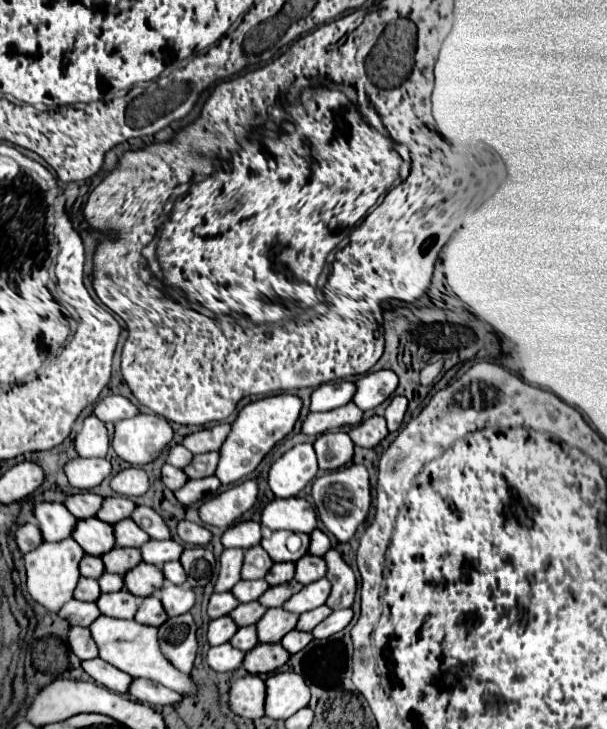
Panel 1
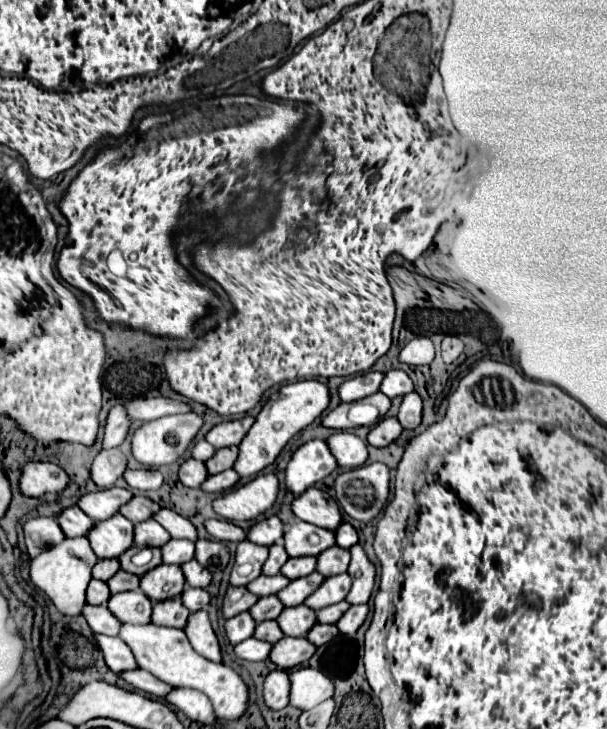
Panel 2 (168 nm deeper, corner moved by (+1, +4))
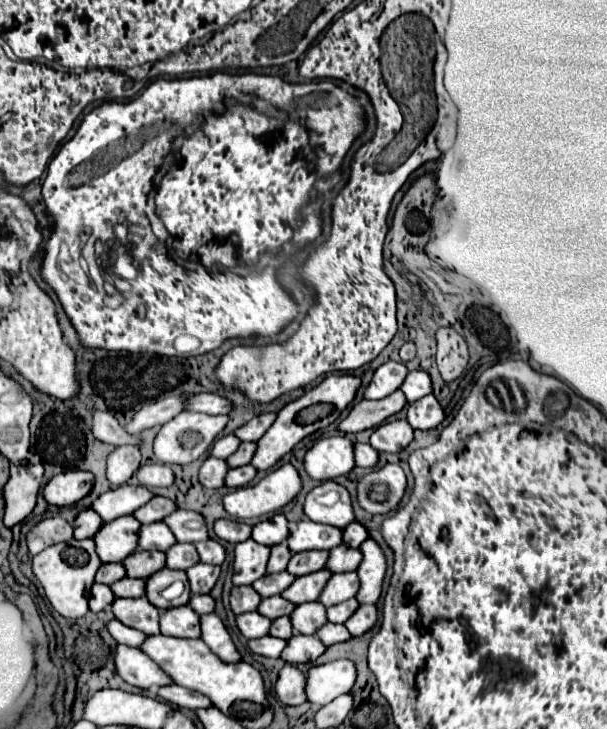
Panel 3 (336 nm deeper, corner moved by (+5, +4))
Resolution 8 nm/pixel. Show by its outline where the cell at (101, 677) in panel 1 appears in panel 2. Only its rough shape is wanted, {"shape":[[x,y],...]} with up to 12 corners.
{"shape":[[145,670],[125,672],[125,682],[141,692],[165,698],[173,686]]}

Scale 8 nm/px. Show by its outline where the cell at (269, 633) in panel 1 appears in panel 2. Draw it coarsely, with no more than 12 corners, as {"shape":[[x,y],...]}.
{"shape":[[285,608],[277,622],[285,636],[307,636],[317,612]]}

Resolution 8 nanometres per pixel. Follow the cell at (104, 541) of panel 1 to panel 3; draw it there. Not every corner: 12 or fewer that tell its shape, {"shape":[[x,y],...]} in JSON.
{"shape":[[133,516],[105,522],[93,536],[101,562],[123,562],[137,550]]}

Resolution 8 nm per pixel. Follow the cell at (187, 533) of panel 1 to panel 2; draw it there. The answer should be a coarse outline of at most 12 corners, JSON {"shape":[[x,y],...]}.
{"shape":[[207,520],[205,528],[221,542],[243,542],[247,532],[227,520]]}

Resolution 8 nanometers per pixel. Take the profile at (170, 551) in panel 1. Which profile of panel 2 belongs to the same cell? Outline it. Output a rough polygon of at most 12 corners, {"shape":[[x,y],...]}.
{"shape":[[169,540],[165,564],[185,564],[195,556],[195,542]]}

